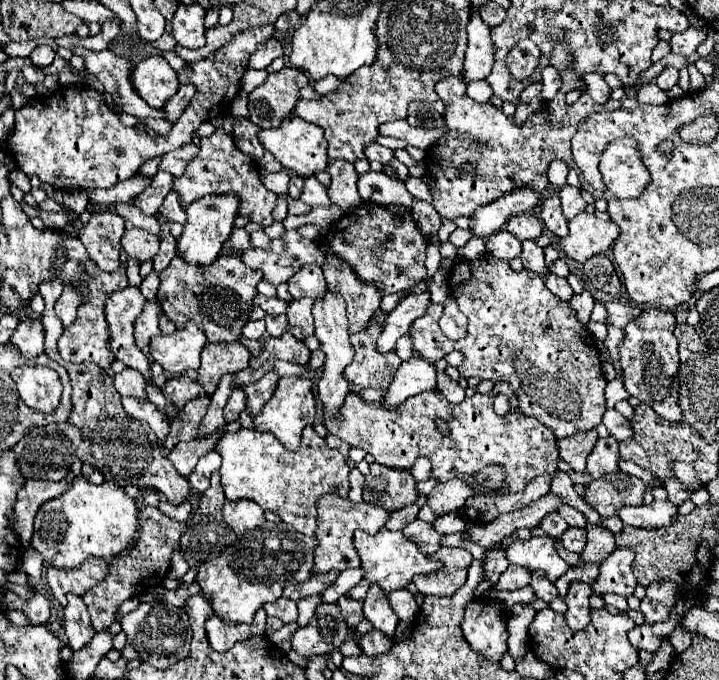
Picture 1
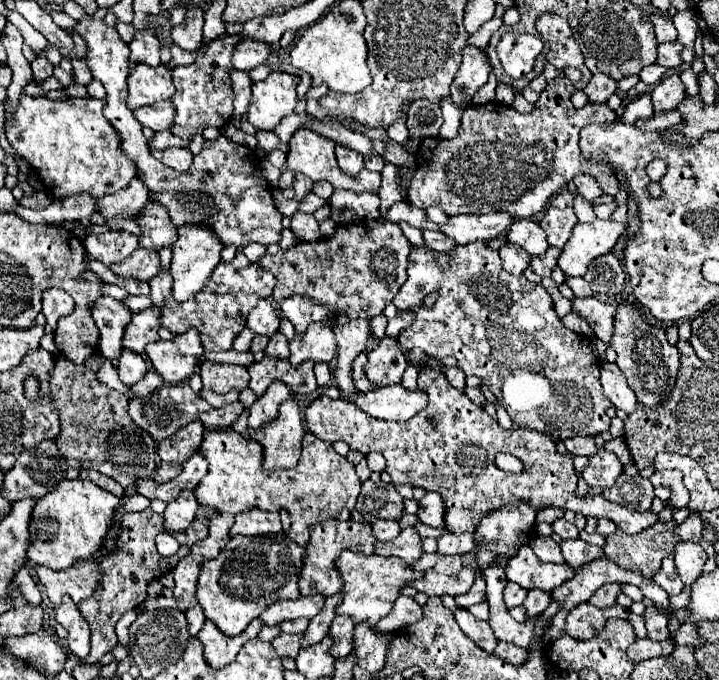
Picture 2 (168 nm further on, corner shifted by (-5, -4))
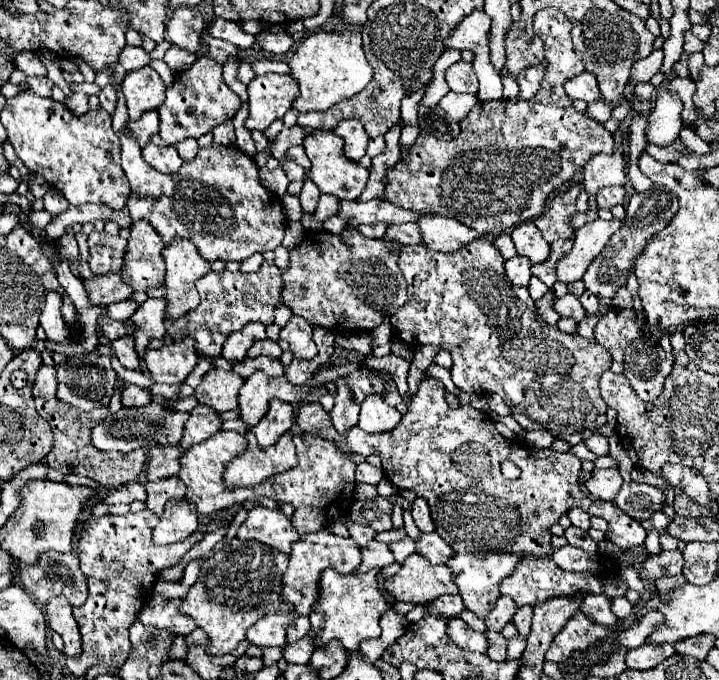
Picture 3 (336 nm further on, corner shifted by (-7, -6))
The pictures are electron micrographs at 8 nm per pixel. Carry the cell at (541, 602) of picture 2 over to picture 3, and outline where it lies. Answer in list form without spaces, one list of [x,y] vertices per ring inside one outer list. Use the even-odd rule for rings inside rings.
[[[520,607],[514,615],[514,625],[516,625],[518,633],[526,637],[532,627],[532,607]]]

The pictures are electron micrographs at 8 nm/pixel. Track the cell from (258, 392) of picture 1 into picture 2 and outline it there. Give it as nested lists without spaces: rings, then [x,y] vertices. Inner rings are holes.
[[[274,381],[270,385],[270,389],[260,397],[256,399],[256,403],[250,407],[250,417],[248,417],[248,425],[252,429],[260,429],[264,427],[266,423],[270,423],[272,419],[276,419],[278,415],[278,407],[292,399],[294,395],[290,393],[290,389],[286,389],[286,385],[282,385],[280,381]]]

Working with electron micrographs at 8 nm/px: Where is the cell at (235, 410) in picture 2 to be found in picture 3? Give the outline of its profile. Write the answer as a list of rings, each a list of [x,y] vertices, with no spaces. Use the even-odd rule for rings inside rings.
[[[194,407],[190,411],[190,419],[184,425],[184,437],[182,437],[182,447],[190,447],[194,443],[202,443],[204,439],[210,439],[216,431],[220,431],[222,419],[216,415],[216,411],[208,411],[208,407]]]

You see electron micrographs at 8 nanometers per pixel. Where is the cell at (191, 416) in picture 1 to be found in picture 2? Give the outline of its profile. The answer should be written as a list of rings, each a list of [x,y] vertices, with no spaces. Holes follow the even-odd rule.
[[[192,421],[190,425],[186,425],[186,429],[180,429],[178,433],[174,433],[174,437],[158,443],[160,459],[166,463],[178,463],[178,465],[186,463],[202,443],[202,433],[204,433],[202,423]]]

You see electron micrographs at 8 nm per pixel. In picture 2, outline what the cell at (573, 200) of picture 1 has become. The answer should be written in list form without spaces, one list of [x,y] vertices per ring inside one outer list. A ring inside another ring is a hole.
[[[580,173],[578,177],[572,179],[574,185],[578,187],[578,193],[586,199],[586,201],[594,201],[596,197],[602,195],[602,189],[598,185],[598,181],[592,177],[592,175],[586,175],[586,173]]]

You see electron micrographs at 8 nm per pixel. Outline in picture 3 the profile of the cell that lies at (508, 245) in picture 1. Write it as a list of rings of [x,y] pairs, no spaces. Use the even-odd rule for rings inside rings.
[[[516,255],[512,259],[508,259],[506,263],[506,275],[508,279],[514,283],[514,285],[528,285],[528,279],[530,279],[530,259],[528,257],[522,257],[522,255]]]

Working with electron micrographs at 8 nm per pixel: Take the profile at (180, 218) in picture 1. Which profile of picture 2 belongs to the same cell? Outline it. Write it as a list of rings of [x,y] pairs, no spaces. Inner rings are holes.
[[[148,203],[138,215],[138,227],[142,235],[138,237],[140,247],[146,249],[162,249],[170,247],[174,243],[174,237],[178,237],[176,227],[170,225],[170,217],[166,217],[166,209],[158,203]]]

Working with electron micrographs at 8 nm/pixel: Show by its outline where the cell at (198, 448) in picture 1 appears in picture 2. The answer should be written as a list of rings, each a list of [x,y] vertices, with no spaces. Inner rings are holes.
[[[160,463],[152,479],[154,479],[156,483],[166,483],[166,481],[172,481],[180,471],[182,471],[180,465],[166,465],[166,463]]]

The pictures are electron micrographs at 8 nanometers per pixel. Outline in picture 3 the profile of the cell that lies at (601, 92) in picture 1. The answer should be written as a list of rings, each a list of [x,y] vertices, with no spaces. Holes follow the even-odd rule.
[[[584,71],[582,75],[570,79],[566,85],[564,85],[566,93],[570,99],[582,99],[586,103],[592,103],[592,101],[598,101],[602,95],[600,95],[600,89],[598,89],[598,83],[596,83],[596,77],[588,71]]]

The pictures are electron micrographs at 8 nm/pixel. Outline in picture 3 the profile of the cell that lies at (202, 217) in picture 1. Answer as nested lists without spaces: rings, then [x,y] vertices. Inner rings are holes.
[[[174,239],[162,255],[166,259],[166,319],[176,319],[198,307],[200,295],[192,283],[210,271],[210,263],[190,239]]]

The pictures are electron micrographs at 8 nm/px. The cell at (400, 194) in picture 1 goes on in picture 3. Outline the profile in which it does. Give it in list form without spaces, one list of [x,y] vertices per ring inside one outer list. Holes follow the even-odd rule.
[[[316,131],[316,133],[306,135],[304,149],[306,149],[308,159],[312,161],[308,179],[312,179],[322,193],[330,193],[330,195],[334,195],[338,199],[354,201],[364,191],[364,185],[368,181],[368,169],[362,167],[360,163],[348,161],[344,157],[342,145],[344,145],[344,141],[338,135],[334,135],[332,131]]]

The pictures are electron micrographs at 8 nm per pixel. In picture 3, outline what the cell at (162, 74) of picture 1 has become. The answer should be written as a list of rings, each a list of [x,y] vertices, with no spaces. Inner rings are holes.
[[[142,67],[132,73],[126,73],[122,81],[122,91],[128,105],[130,119],[138,119],[144,111],[158,109],[164,103],[166,83],[152,67]]]

